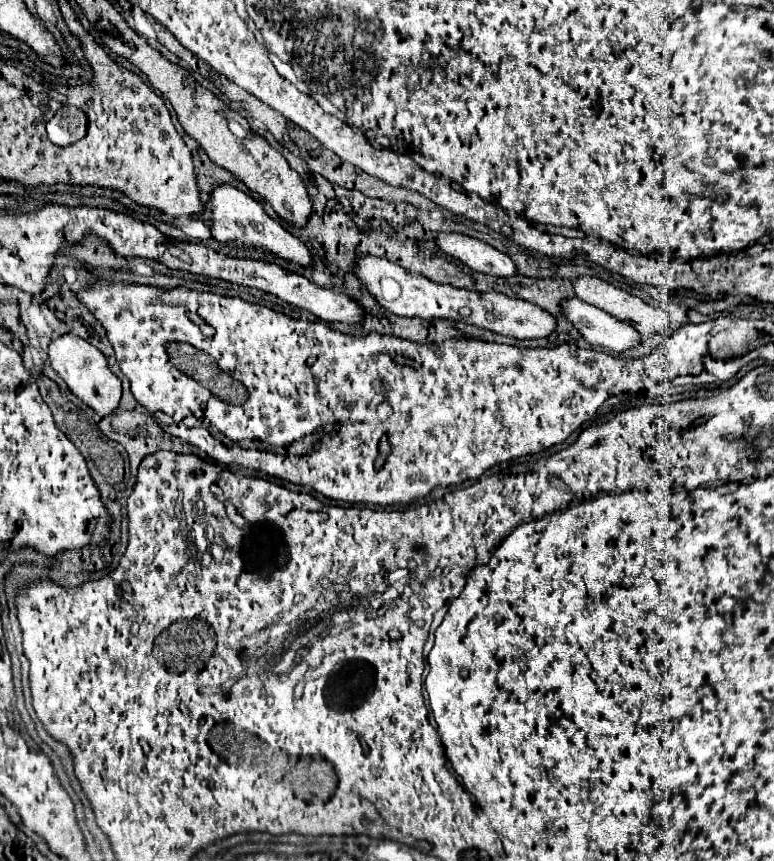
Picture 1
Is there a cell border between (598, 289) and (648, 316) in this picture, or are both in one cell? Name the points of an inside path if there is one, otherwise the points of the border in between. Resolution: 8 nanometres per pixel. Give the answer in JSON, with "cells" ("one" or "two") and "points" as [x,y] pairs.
{"cells":"one","points":[[623,305]]}

